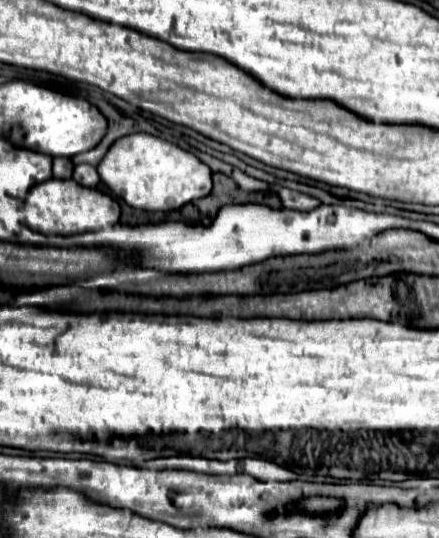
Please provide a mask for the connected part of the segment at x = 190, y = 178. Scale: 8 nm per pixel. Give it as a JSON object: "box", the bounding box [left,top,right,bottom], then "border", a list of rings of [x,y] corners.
{"box":[97,134,213,212],"border":[[[129,134],[119,138],[109,148],[97,170],[115,196],[123,198],[133,208],[151,212],[177,210],[183,204],[207,196],[213,186],[211,168],[207,164],[203,164],[195,154],[151,134]]]}

